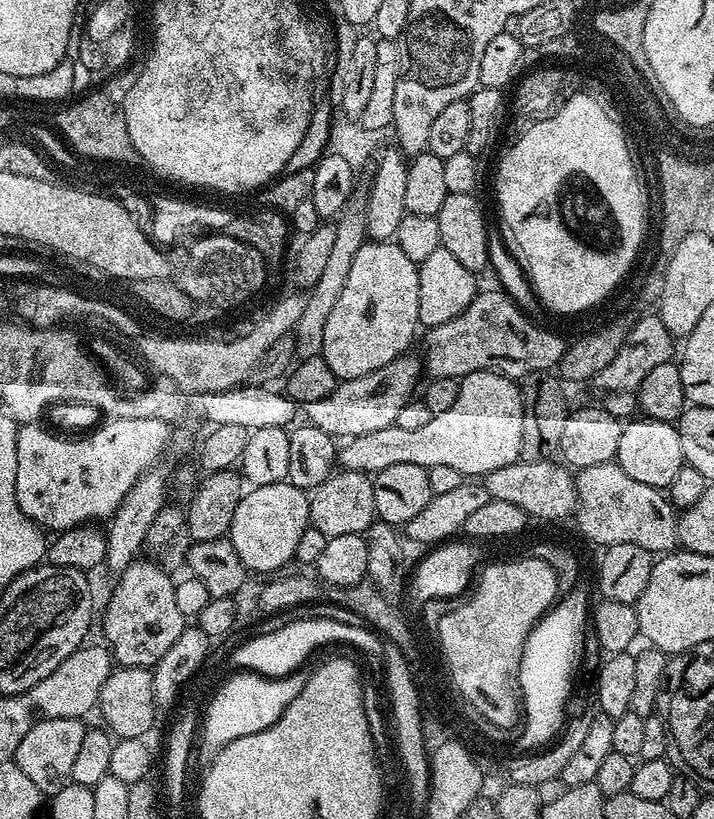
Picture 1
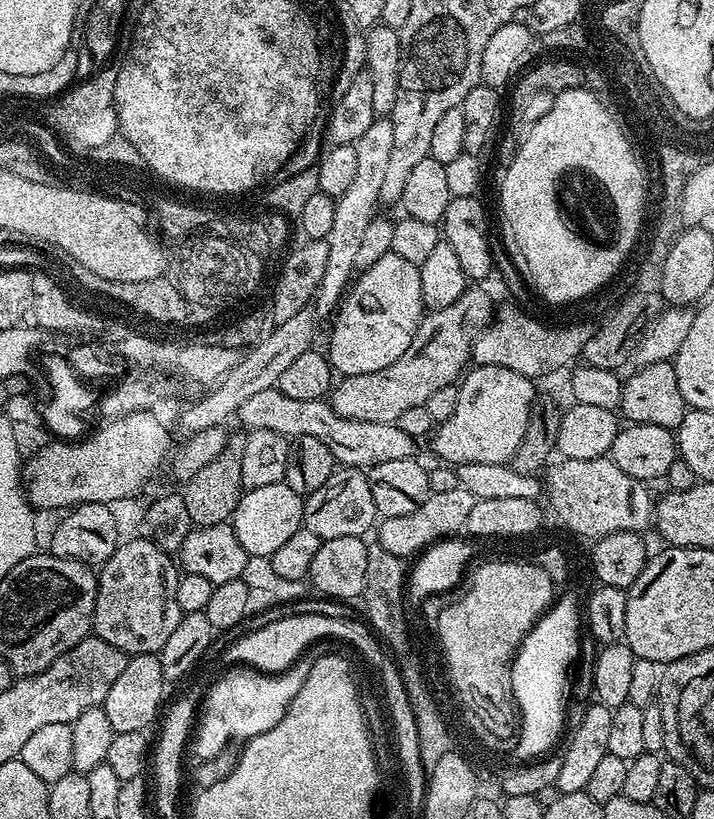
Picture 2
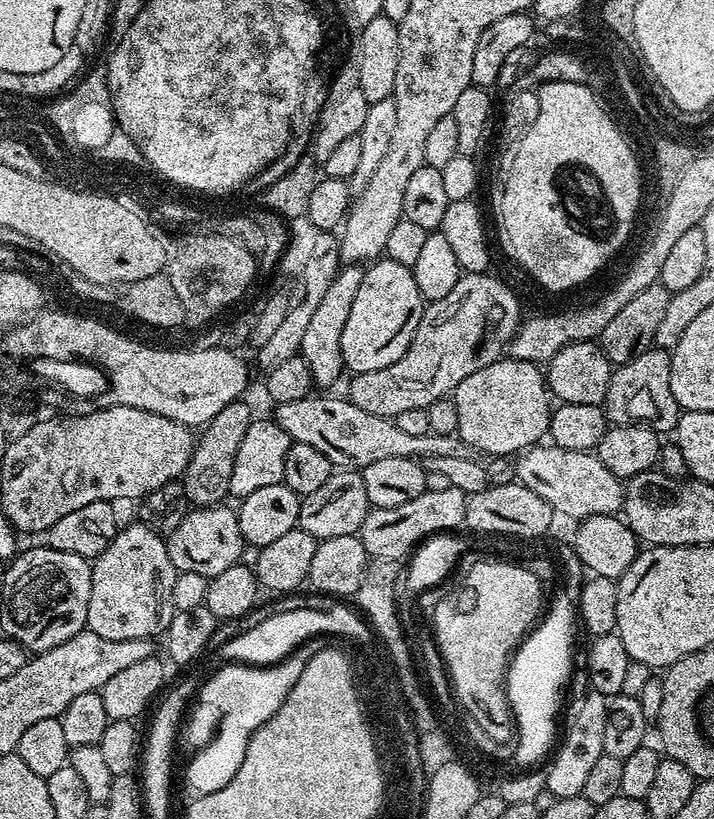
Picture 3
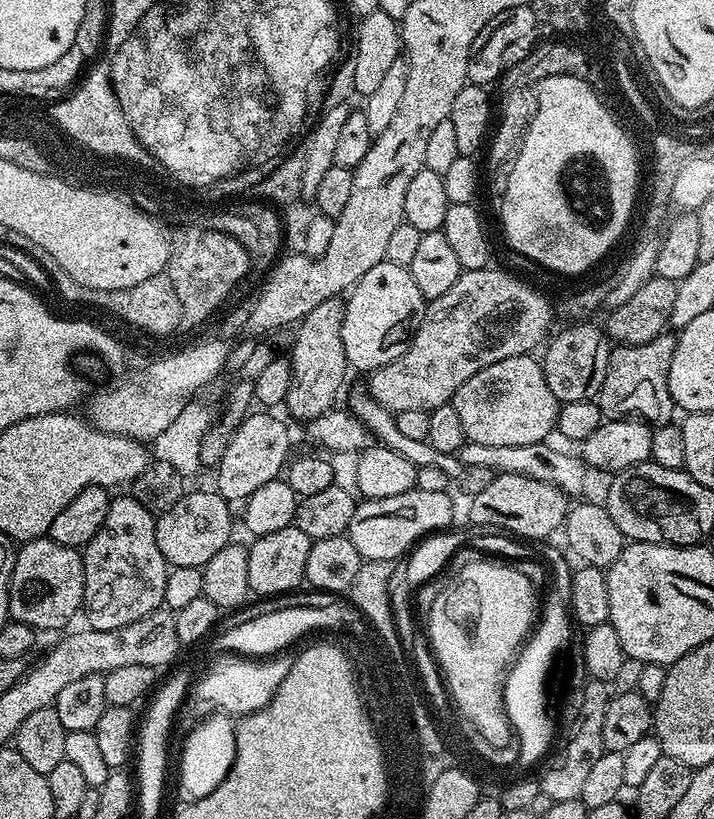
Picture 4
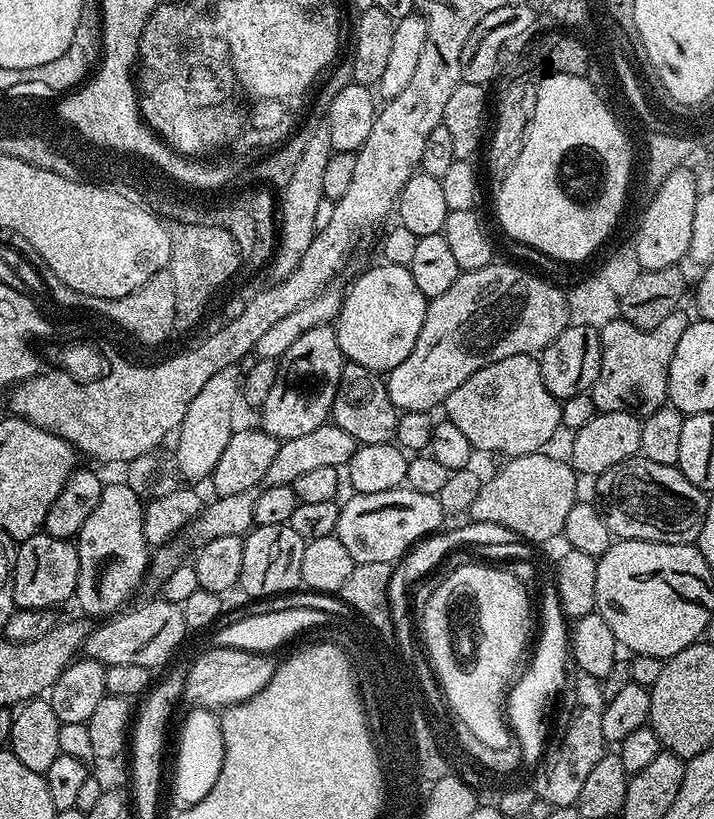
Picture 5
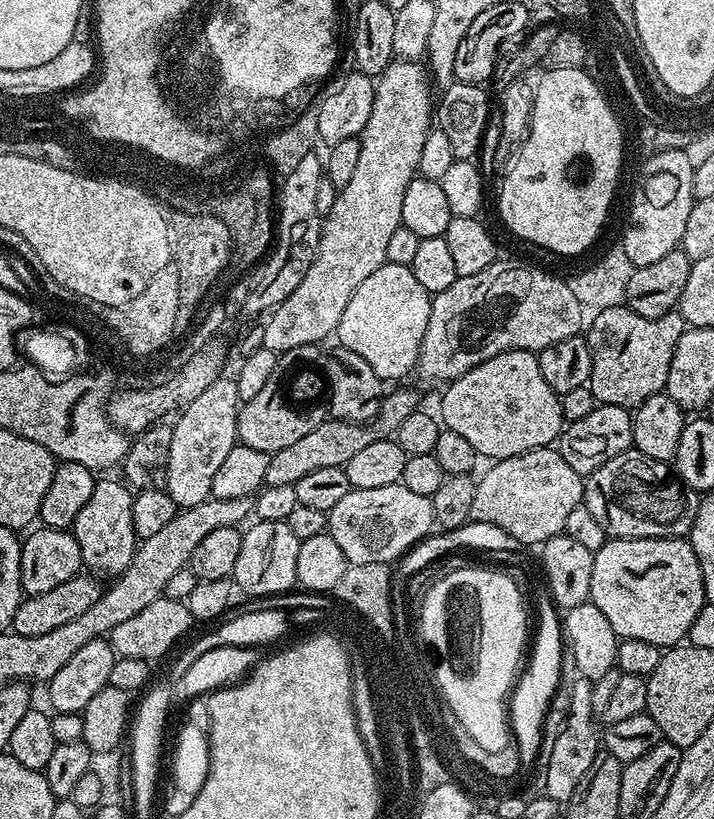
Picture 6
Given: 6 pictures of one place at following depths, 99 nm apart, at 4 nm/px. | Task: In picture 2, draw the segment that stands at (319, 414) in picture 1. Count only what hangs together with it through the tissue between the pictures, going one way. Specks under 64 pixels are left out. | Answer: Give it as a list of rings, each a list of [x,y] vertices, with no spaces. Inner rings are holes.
[[[468,286],[458,298],[458,302],[450,302],[450,306],[429,311],[421,319],[418,330],[406,346],[402,358],[390,362],[390,366],[382,366],[382,370],[374,370],[374,374],[354,374],[335,381],[330,393],[332,409],[342,418],[350,418],[358,422],[386,422],[394,424],[396,419],[410,410],[410,406],[422,406],[430,398],[430,394],[438,391],[438,386],[456,384],[462,373],[472,360],[472,343],[480,337],[480,331],[486,327],[494,315],[492,296],[484,286]]]

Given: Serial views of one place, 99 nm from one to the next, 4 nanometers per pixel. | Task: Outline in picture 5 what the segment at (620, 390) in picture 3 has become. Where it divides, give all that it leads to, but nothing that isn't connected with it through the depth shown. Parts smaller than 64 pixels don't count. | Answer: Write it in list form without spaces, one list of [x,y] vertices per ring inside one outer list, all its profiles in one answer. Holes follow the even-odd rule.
[[[677,310],[653,328],[639,328],[623,318],[602,325],[602,362],[590,393],[597,412],[629,412],[643,418],[665,407],[670,358],[674,358],[674,350],[678,350],[678,342],[689,323],[690,316]]]

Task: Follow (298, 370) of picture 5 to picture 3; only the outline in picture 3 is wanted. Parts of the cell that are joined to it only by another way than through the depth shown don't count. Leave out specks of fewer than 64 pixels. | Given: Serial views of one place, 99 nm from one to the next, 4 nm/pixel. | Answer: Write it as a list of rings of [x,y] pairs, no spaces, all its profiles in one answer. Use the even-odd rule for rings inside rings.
[[[348,264],[341,267],[340,273],[332,279],[322,302],[314,309],[310,323],[306,326],[306,335],[302,338],[299,355],[303,356],[306,366],[310,366],[313,385],[328,390],[332,383],[339,378],[340,372],[345,371],[342,358],[342,329],[350,319],[350,309],[354,306],[354,298],[358,295],[358,286],[362,286],[365,269],[360,264]]]

